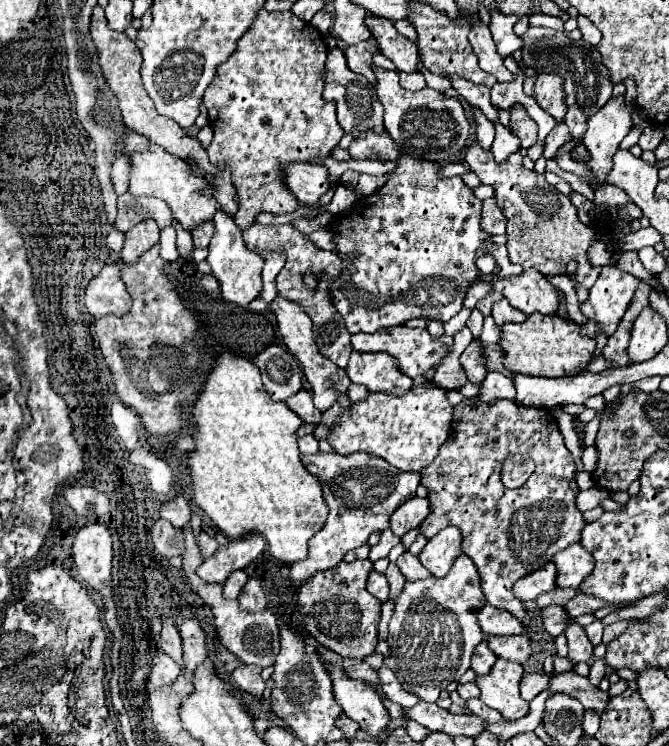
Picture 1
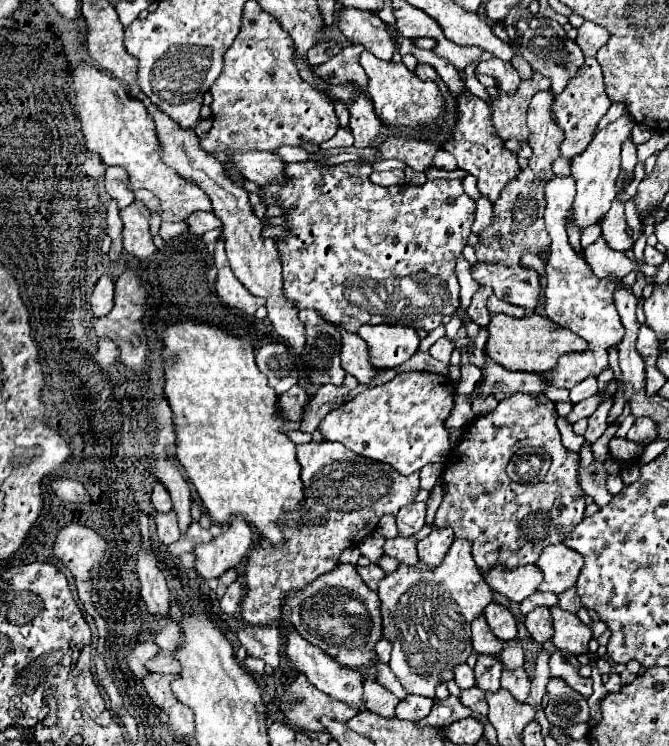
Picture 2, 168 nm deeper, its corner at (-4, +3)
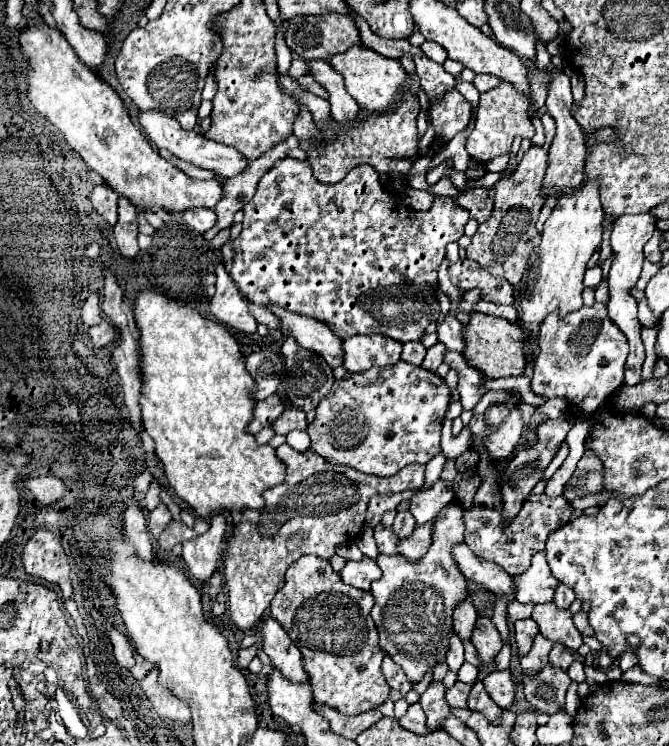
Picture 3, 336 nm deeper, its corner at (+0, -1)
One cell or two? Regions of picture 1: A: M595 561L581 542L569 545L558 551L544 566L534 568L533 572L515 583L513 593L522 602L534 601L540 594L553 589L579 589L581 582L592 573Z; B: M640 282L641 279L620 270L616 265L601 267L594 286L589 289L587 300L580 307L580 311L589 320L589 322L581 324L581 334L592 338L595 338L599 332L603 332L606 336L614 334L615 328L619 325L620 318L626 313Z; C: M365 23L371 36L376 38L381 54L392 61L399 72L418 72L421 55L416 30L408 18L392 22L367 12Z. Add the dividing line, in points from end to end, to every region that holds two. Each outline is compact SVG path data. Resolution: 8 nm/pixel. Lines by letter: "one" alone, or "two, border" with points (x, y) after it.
A: two, border (552, 560), (556, 568), (555, 582), (557, 586)
B: one
C: two, border (394, 22), (394, 26), (402, 34), (416, 42)

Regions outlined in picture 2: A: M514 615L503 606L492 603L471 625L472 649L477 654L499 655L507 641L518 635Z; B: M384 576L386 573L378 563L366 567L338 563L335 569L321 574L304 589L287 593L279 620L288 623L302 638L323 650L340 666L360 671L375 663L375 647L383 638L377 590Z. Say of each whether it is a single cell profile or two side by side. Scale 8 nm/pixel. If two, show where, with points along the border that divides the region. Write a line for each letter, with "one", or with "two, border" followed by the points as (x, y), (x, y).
A: two, border (483, 615), (491, 631), (505, 644)
B: two, border (355, 566), (355, 570), (363, 583), (369, 589), (376, 591)

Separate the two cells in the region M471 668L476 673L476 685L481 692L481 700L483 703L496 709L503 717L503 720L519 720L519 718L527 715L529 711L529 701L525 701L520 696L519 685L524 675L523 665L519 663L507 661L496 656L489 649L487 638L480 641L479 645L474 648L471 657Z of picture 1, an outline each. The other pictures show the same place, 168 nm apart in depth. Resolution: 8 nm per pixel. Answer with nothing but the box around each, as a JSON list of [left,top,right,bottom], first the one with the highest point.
[[471,638,499,676],[475,658,529,720]]

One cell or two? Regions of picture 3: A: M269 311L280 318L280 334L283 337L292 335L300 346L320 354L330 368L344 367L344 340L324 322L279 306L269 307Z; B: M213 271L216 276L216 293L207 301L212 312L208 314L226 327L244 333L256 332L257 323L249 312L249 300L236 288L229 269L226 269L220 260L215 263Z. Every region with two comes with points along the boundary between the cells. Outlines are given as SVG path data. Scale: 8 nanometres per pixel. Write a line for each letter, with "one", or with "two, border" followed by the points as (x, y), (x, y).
A: one
B: one

